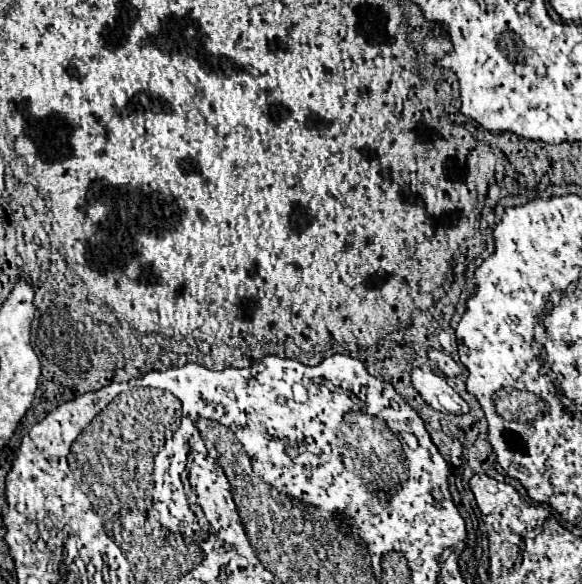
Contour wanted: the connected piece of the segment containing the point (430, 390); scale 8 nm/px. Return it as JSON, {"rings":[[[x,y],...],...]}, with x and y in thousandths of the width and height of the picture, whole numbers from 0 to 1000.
{"rings":[[[713,632],[706,639],[710,663],[716,673],[751,704],[775,707],[775,711],[796,711],[806,707],[806,693],[782,673],[782,666],[751,639],[737,632]]]}

